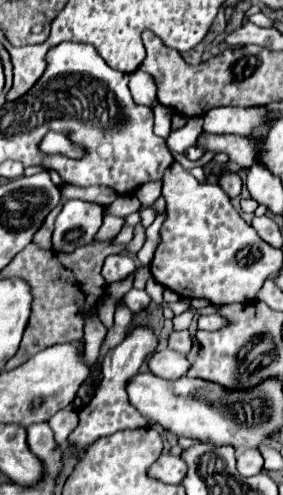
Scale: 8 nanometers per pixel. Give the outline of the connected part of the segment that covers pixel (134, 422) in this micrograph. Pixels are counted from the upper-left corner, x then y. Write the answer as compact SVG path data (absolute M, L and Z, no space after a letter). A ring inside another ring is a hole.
M136 326L132 328L126 338L114 346L102 360L102 382L100 382L100 388L96 390L94 398L90 404L86 404L82 410L80 410L80 424L78 428L70 434L70 442L76 446L76 448L86 448L90 446L92 442L96 442L98 438L102 436L108 436L112 432L118 432L118 430L124 430L124 428L142 428L148 424L148 420L136 410L130 406L128 402L128 394L126 394L126 382L138 374L142 362L148 358L148 354L152 354L158 346L158 338L154 334L154 330L150 326Z

